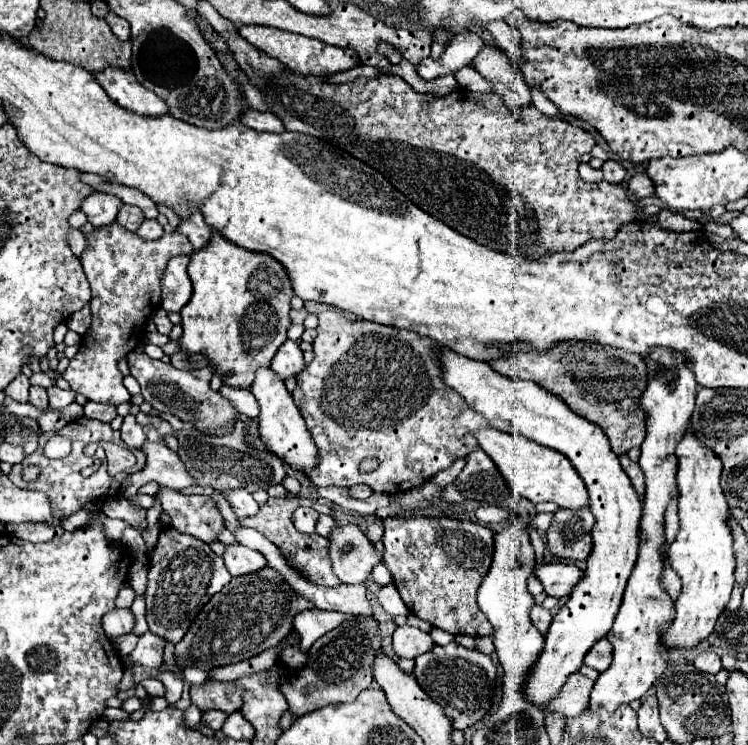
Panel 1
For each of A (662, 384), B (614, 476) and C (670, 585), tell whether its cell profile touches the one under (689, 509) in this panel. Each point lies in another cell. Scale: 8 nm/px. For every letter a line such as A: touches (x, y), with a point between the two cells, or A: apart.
A: touches (677, 460)
B: apart
C: touches (679, 579)

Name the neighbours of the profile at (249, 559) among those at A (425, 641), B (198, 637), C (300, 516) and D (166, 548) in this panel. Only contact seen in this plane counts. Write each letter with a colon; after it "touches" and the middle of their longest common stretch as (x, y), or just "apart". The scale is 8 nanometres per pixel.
A: apart
B: touches (248, 573)
C: apart
D: touches (226, 566)

